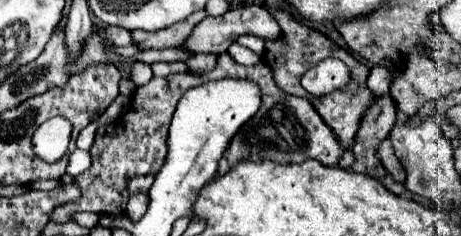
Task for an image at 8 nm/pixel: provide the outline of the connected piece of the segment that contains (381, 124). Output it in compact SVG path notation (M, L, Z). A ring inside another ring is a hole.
M380 96L376 104L366 110L364 120L360 122L360 130L356 134L356 142L352 148L356 158L352 170L376 178L392 194L402 196L406 192L404 184L394 182L378 158L378 146L382 140L390 136L390 130L394 128L394 124L396 124L396 106L392 106L392 98Z

